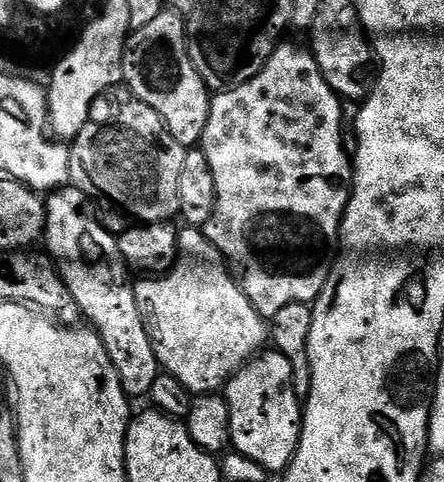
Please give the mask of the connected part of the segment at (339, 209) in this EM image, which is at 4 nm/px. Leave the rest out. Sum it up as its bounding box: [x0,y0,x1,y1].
[199,43,353,318]

